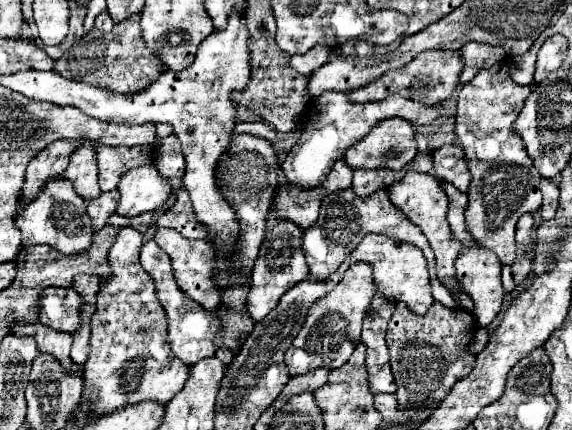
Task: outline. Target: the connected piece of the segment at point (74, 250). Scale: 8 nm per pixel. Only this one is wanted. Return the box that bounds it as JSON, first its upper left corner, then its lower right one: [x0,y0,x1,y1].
[16,178,92,254]

